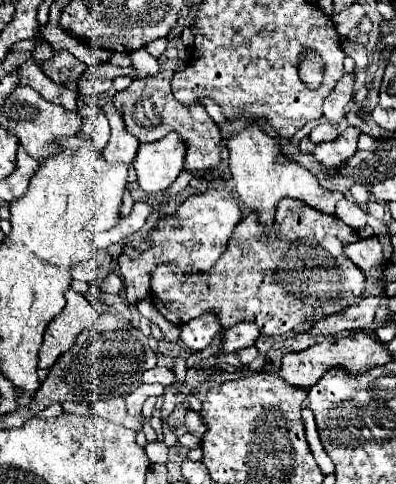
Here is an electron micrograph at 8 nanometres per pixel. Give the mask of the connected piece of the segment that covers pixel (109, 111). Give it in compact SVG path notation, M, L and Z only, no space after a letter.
M106 100L106 104L102 106L102 112L106 114L110 128L112 128L110 140L104 150L104 158L108 162L132 164L140 142L126 130L126 124L122 122L122 114L118 114L118 108L114 106L114 100Z

